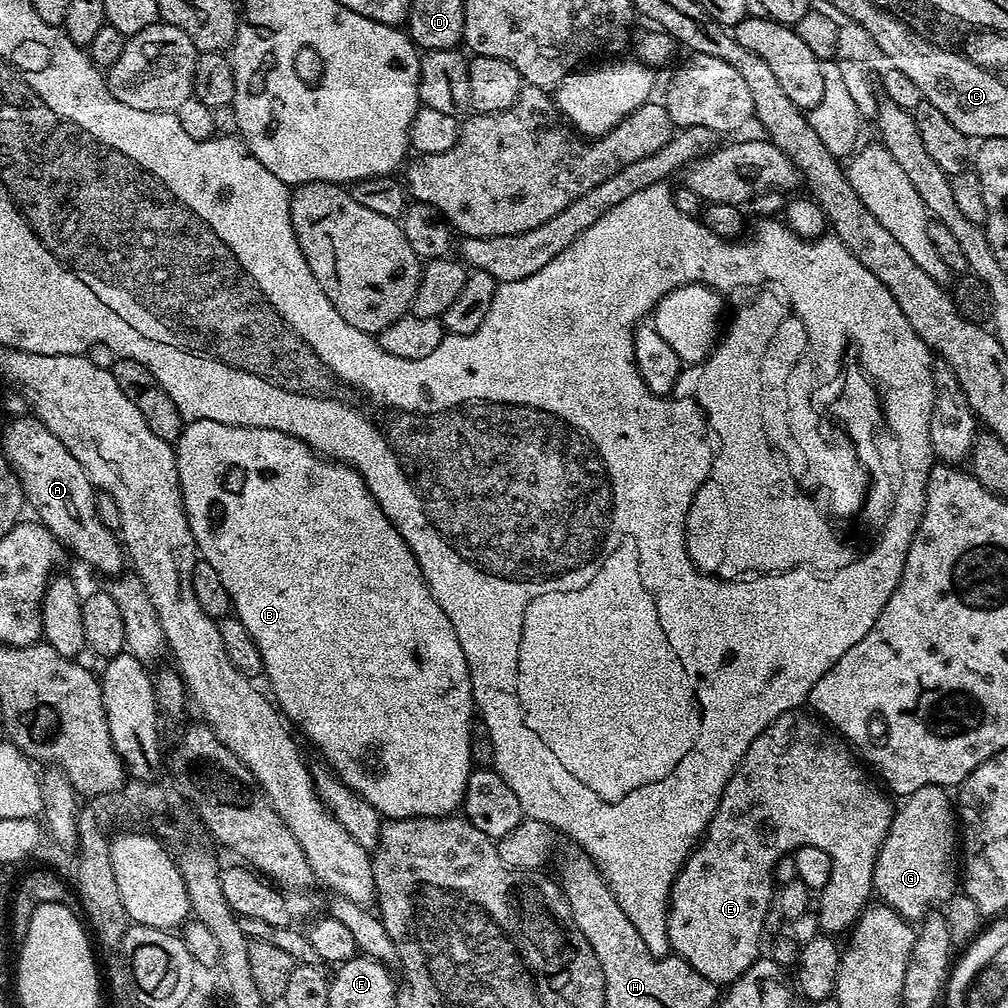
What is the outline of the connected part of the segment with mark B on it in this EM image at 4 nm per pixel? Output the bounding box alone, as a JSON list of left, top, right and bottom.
[174,420,474,820]

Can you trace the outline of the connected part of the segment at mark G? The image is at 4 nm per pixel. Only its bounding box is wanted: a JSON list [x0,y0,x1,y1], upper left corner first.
[872,786,958,922]

